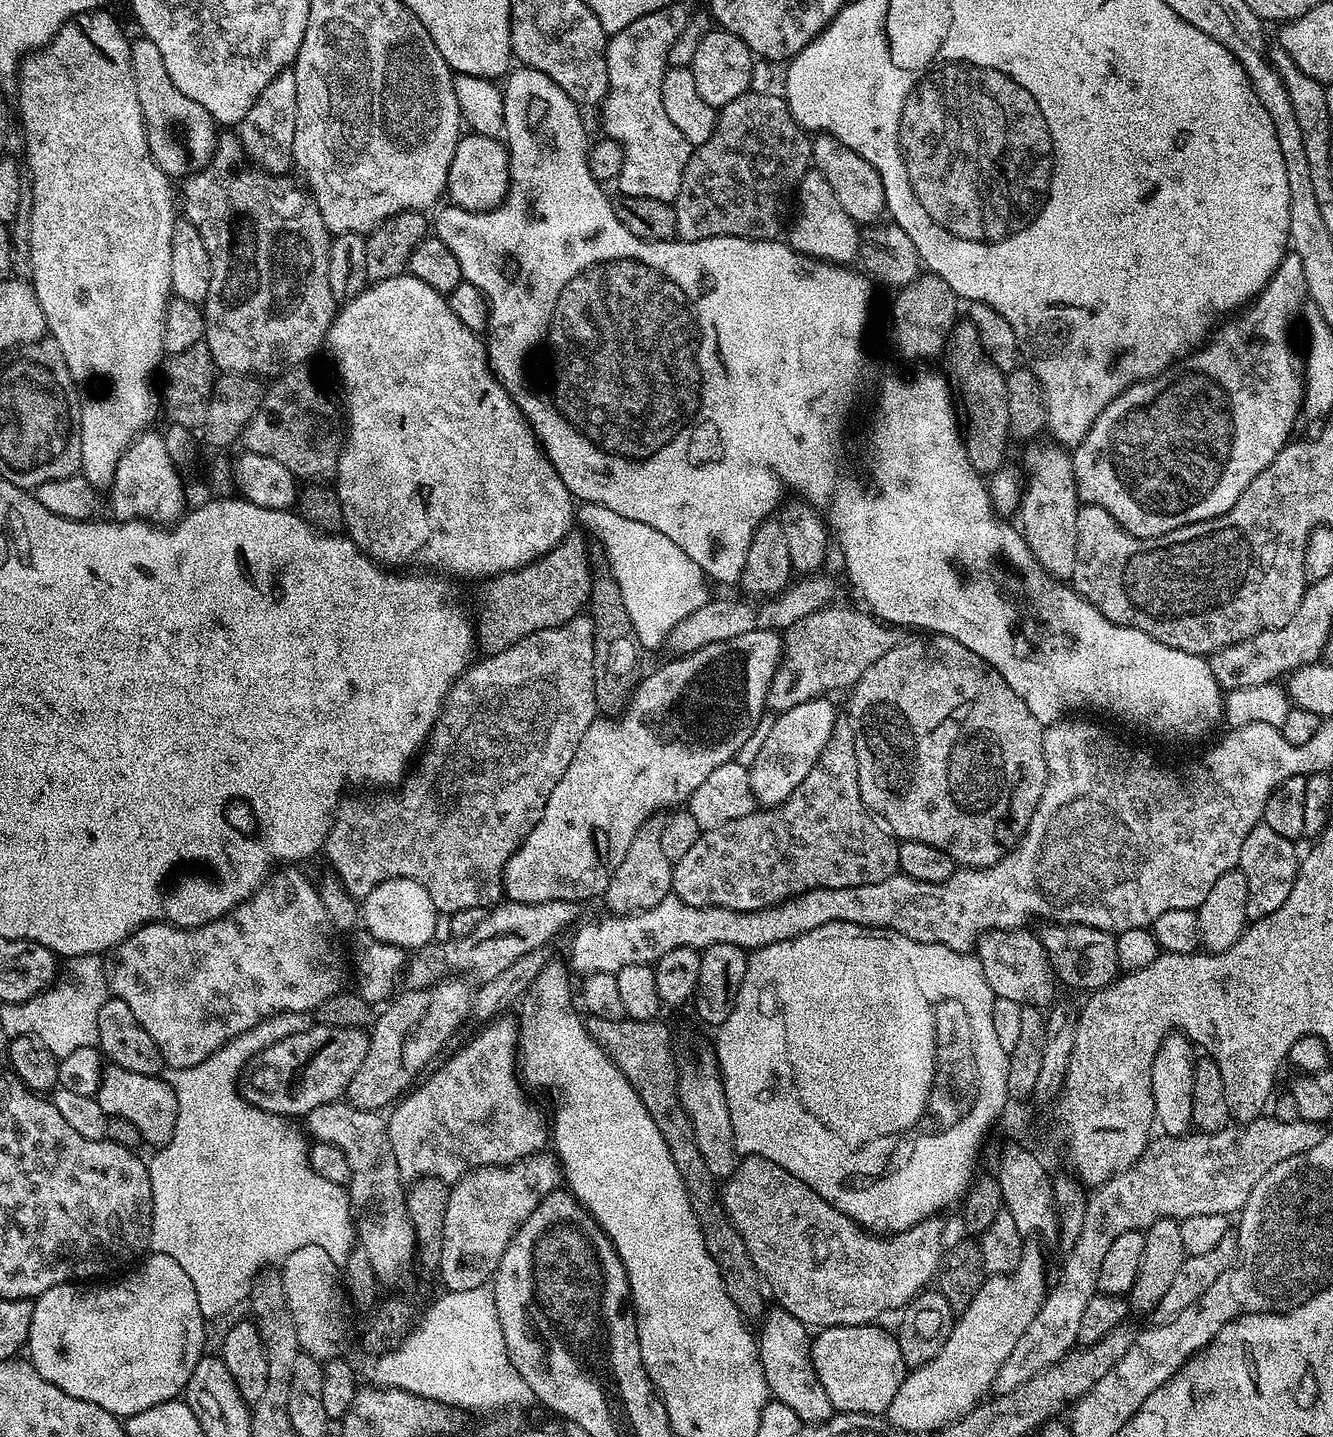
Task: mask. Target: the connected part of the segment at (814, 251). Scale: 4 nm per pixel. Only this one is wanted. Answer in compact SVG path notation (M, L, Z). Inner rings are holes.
M817 170L808 171L801 180L798 191L798 210L800 217L796 225L787 233L787 243L802 256L813 260L827 260L834 264L851 265L851 260L857 259L862 248L862 232L858 224L842 208L834 189Z

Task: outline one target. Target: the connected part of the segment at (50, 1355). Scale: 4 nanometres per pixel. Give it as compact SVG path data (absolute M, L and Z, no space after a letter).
M152 1252L145 1255L139 1267L132 1271L117 1284L88 1288L92 1286L84 1282L69 1282L35 1297L26 1345L27 1359L46 1382L54 1382L58 1390L66 1390L70 1398L82 1398L82 1402L102 1406L102 1410L121 1418L177 1399L194 1366L206 1352L206 1321L202 1310L198 1310L198 1294L194 1294L194 1282L190 1282L186 1270L182 1270L174 1258Z

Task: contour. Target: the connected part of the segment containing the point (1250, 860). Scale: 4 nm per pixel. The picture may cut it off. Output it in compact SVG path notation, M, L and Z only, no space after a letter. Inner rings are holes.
M1262 822L1256 824L1250 834L1246 834L1238 868L1244 873L1248 887L1246 918L1249 922L1270 918L1270 914L1274 914L1274 910L1279 910L1282 902L1286 902L1300 869L1301 857L1298 852L1296 856L1296 847L1293 841L1282 838L1282 834L1270 830L1270 826Z

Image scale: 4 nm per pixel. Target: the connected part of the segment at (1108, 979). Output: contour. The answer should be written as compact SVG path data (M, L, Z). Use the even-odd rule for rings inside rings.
M1049 923L1042 932L1044 949L1056 971L1057 981L1061 985L1069 984L1072 988L1107 988L1120 972L1117 937L1111 932L1103 932L1081 924Z

